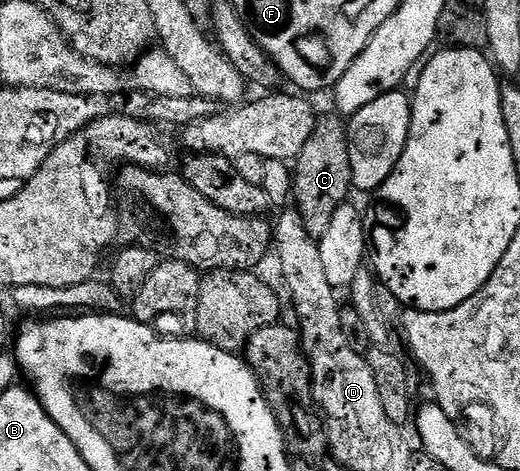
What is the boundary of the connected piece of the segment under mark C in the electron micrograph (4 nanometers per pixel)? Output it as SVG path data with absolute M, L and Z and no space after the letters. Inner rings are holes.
M337 114L322 115L314 132L308 137L308 143L298 154L293 164L294 194L292 203L300 213L308 233L320 237L328 229L336 209L347 202L352 195L352 161L348 153L350 137L348 127Z

